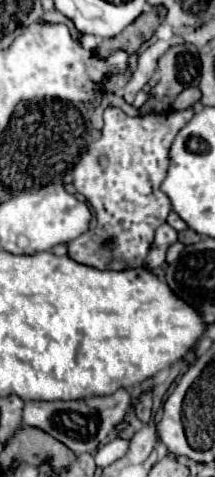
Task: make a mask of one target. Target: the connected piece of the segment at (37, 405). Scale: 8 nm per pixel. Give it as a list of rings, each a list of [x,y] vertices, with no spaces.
[[[119,388],[109,396],[87,396],[81,400],[55,400],[55,402],[25,402],[23,424],[35,426],[63,442],[77,456],[83,452],[93,454],[109,436],[109,432],[125,418],[131,406],[131,394],[127,388]]]

